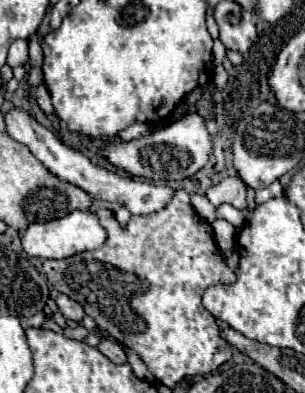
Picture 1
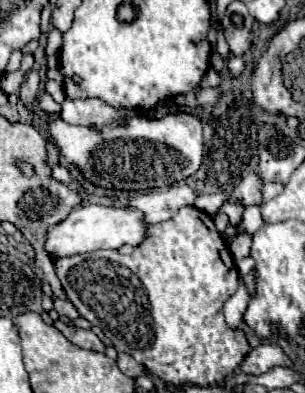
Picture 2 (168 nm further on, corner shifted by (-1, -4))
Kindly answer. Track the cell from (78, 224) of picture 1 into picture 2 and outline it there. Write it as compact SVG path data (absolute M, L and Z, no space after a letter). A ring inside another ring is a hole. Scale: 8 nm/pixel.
M88 205L74 207L72 213L54 225L46 237L46 251L52 257L68 257L78 253L92 253L98 249L118 249L124 243L138 247L148 235L148 223L144 221L142 211L134 207L104 207L104 205Z

